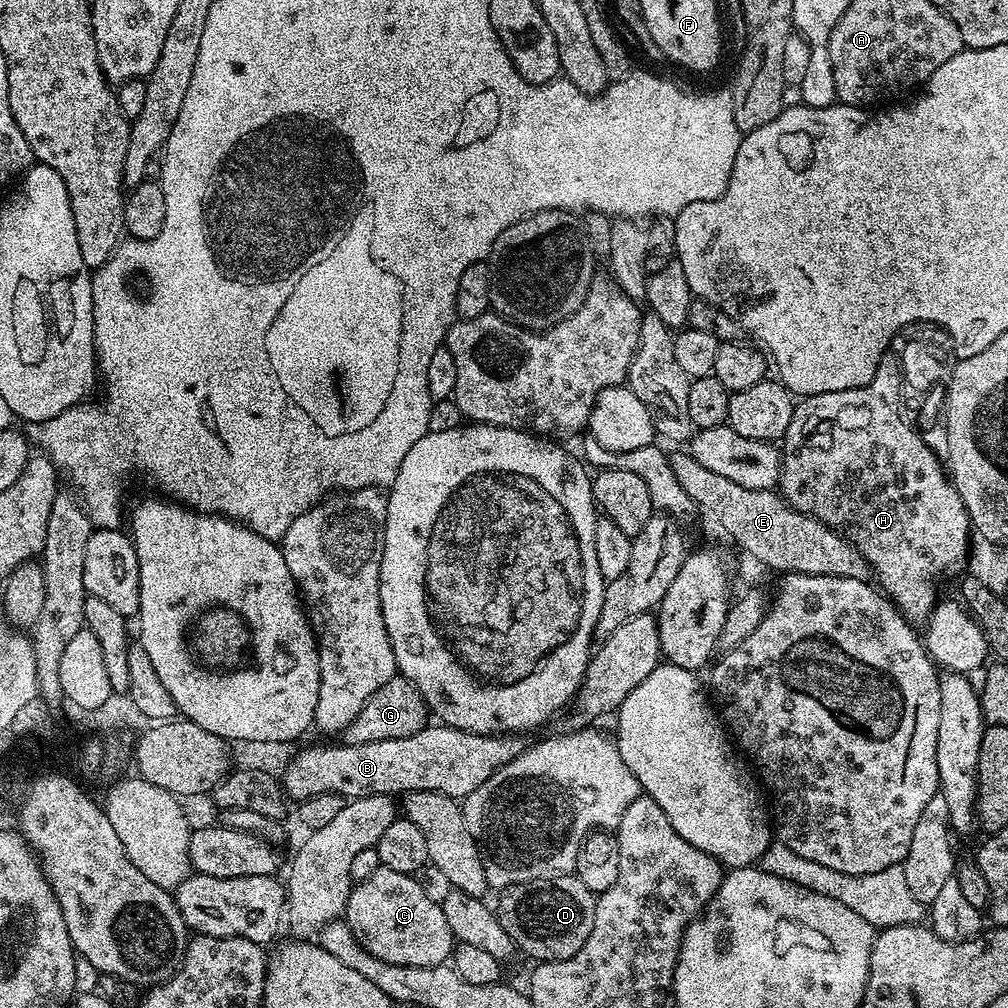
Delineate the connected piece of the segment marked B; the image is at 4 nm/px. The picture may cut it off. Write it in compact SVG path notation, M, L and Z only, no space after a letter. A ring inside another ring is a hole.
M436 722L427 728L418 730L418 734L410 734L410 738L386 738L385 740L366 742L365 744L346 744L343 742L337 742L337 744L318 744L314 748L306 748L302 752L297 751L295 755L293 755L292 761L284 767L282 773L282 791L285 797L292 802L301 802L313 798L315 795L330 794L331 792L343 796L348 800L360 799L368 795L386 795L396 798L401 794L416 791L436 791L438 794L453 798L463 798L470 795L474 790L478 790L478 786L482 786L482 782L486 782L486 778L493 776L502 766L514 762L514 758L518 758L518 754L522 754L525 747L525 737L520 734L497 734L495 736L487 736L486 734L474 734L466 730L458 730L457 728L451 728L448 724Z

